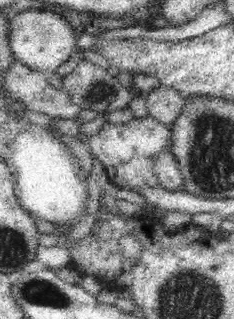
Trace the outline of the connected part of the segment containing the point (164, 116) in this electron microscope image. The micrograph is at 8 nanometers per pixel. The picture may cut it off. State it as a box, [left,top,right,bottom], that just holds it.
[144,84,185,126]

